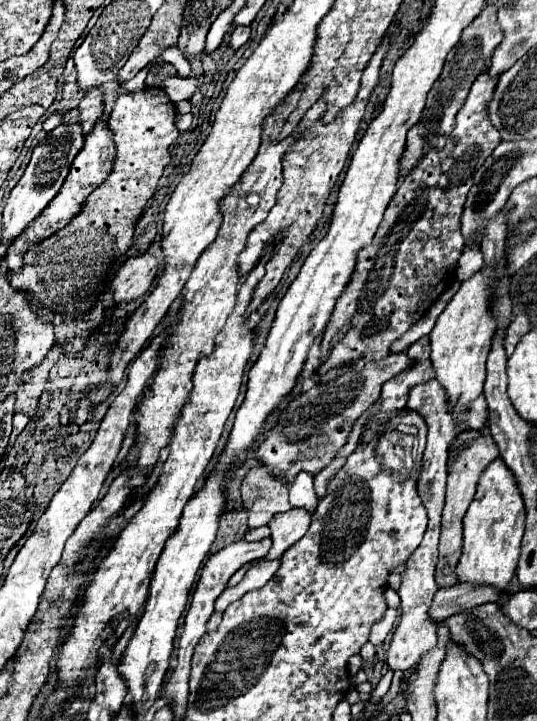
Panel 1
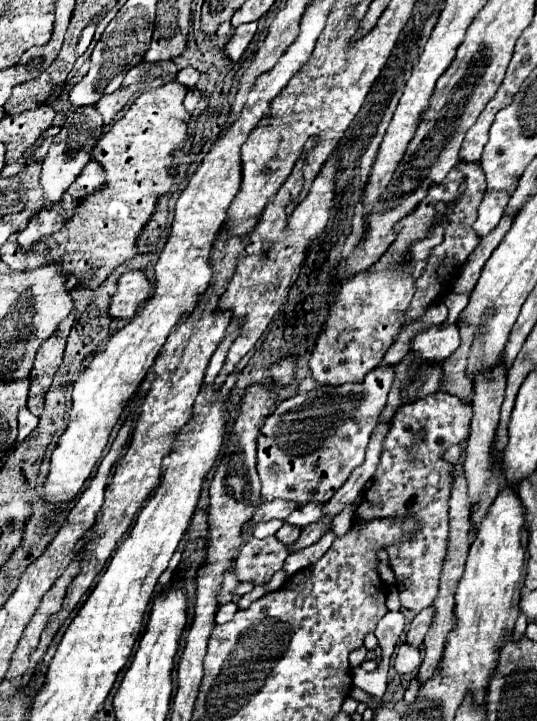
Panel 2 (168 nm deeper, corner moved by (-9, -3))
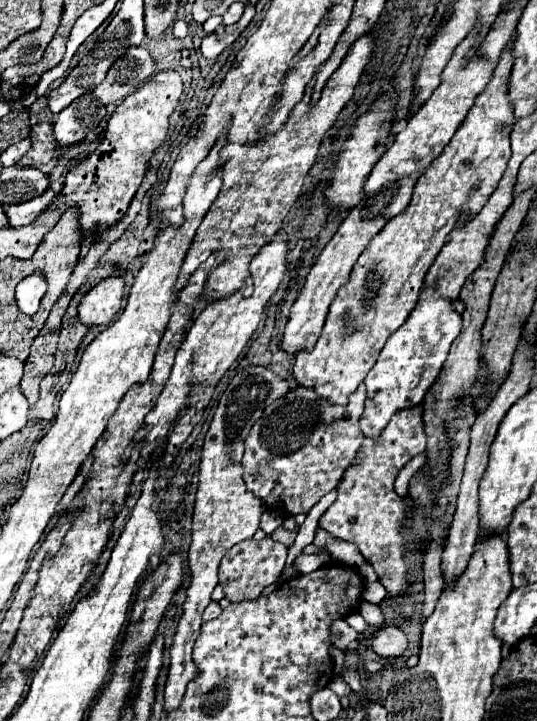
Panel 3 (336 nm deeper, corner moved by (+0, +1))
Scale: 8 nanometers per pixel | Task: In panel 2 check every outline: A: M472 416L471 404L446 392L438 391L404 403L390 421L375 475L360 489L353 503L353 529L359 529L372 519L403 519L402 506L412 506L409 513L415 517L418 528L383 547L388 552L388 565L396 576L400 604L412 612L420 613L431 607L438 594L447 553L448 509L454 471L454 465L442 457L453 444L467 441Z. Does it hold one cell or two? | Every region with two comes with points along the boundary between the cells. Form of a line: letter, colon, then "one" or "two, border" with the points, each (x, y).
A: one

